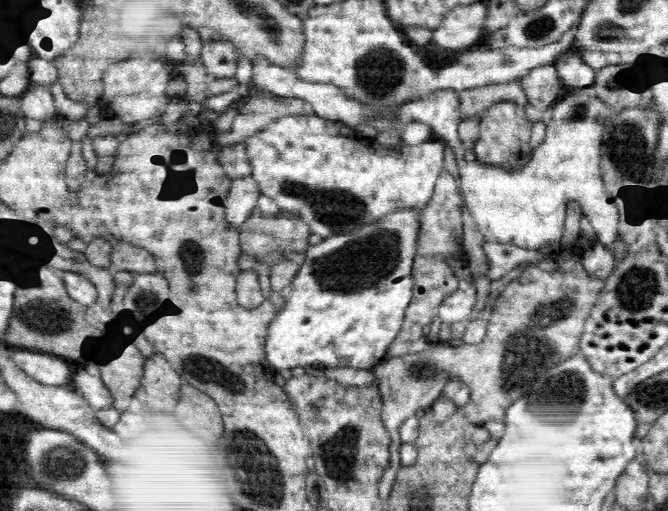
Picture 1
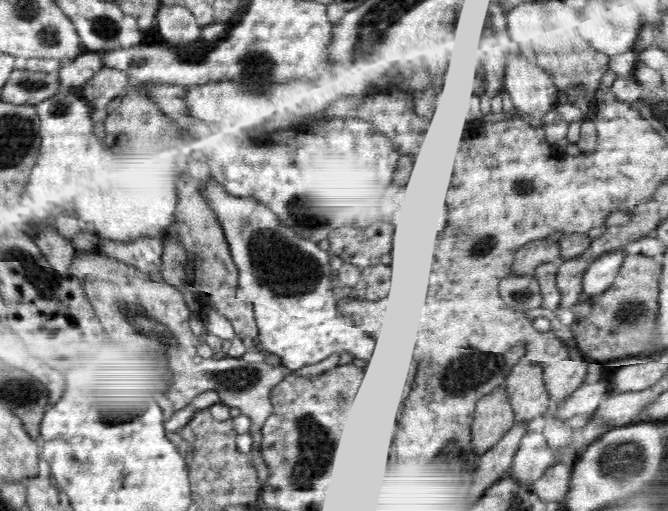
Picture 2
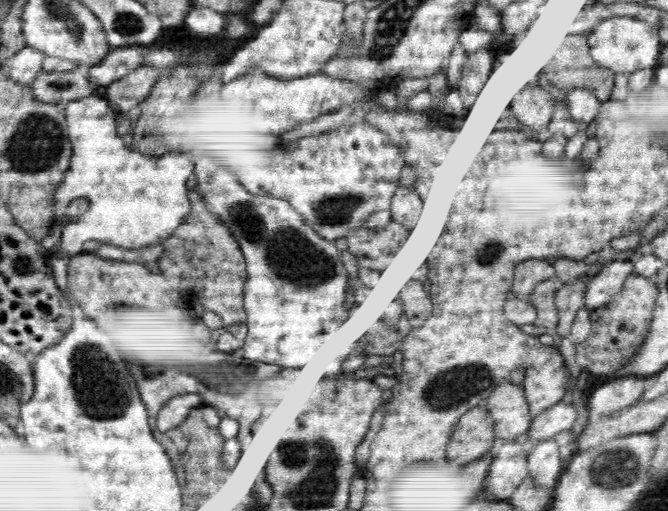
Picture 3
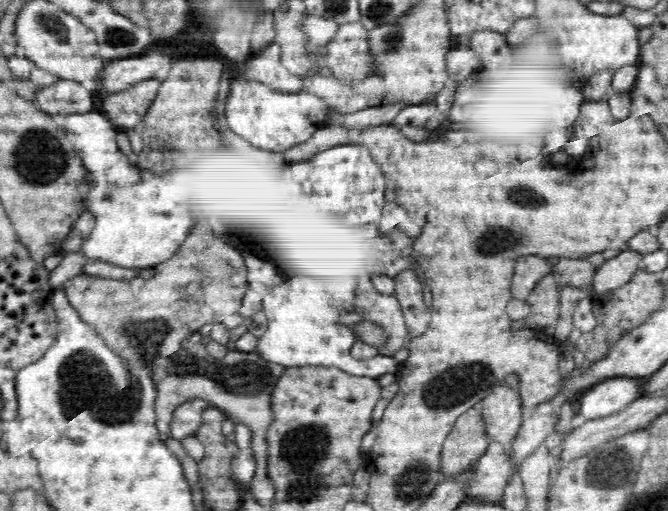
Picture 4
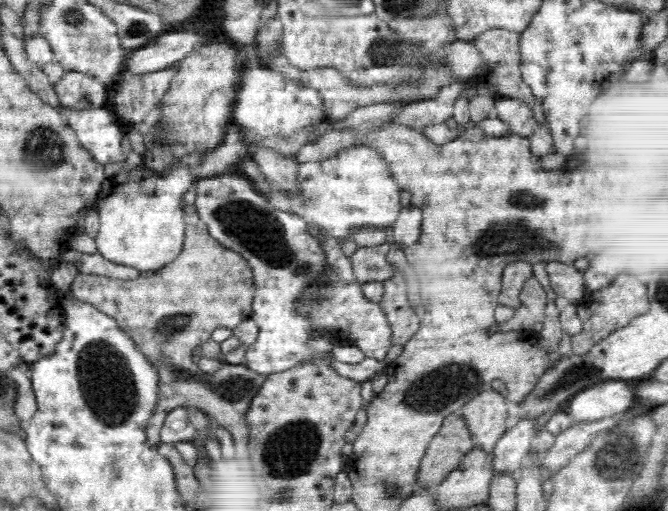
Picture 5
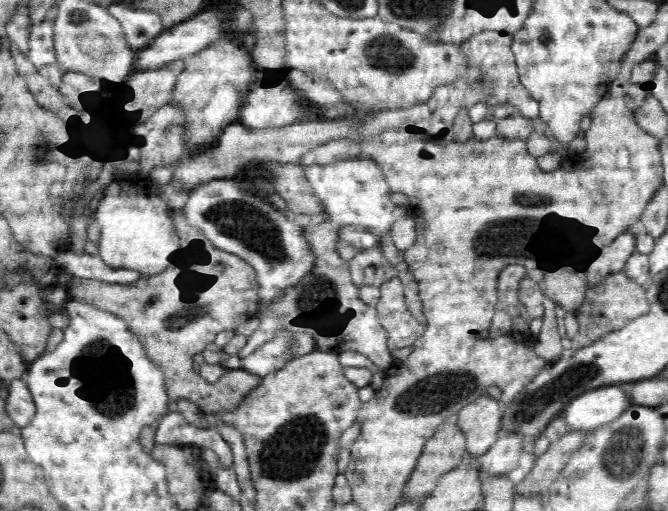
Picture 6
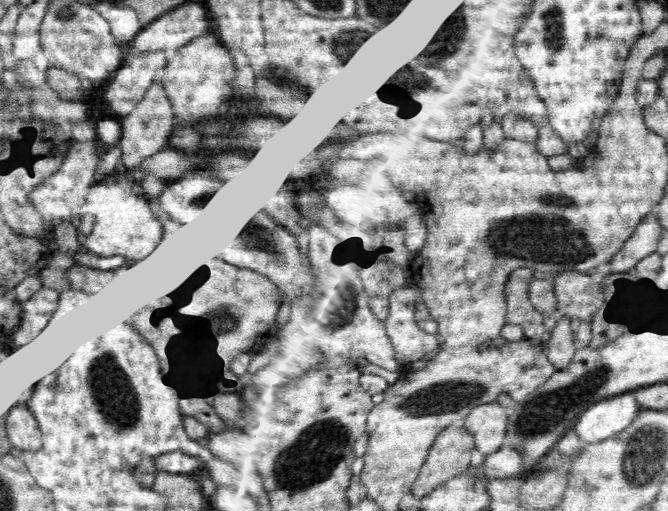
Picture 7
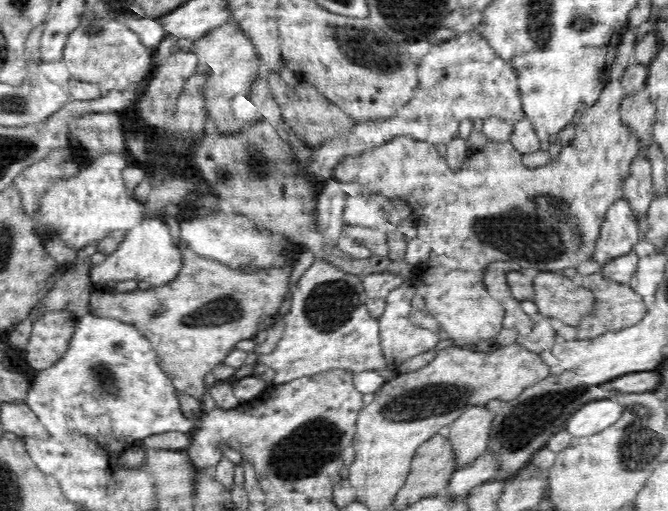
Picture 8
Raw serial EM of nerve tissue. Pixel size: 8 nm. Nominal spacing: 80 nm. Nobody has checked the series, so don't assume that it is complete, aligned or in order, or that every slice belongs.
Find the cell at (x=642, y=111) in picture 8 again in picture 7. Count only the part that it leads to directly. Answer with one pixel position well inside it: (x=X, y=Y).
(x=659, y=117)

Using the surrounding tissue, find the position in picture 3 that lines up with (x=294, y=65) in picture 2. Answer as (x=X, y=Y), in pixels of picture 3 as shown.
(x=319, y=62)

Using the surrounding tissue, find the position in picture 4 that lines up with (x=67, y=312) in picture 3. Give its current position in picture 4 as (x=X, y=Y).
(x=62, y=327)

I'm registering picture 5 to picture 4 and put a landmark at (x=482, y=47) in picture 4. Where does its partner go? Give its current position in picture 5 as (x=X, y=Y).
(x=496, y=40)

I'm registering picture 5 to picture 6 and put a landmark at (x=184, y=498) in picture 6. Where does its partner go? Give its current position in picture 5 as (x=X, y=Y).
(x=184, y=498)

